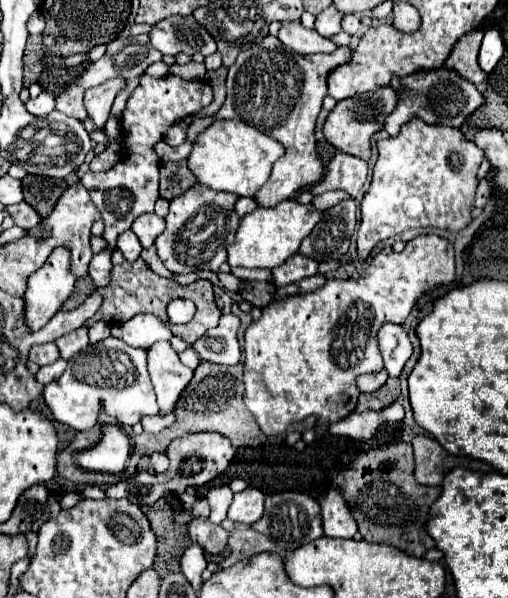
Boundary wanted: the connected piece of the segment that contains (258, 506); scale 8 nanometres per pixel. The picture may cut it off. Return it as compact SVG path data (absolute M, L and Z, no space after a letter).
M247 486L243 492L233 496L227 518L241 524L253 524L263 516L263 504L265 504L265 494L259 488Z

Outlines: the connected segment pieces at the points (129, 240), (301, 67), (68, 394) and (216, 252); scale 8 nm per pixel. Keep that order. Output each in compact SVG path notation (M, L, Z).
M127 230L127 232L123 232L123 234L119 236L117 248L119 248L119 252L125 256L125 260L129 260L129 262L137 260L139 254L141 254L141 250L143 250L141 244L139 244L139 240L137 240L137 236L135 236L131 230Z
M267 36L259 44L251 46L249 50L237 56L235 64L229 68L227 74L225 104L215 116L195 118L189 126L187 138L195 140L195 136L203 132L211 122L223 118L239 118L261 132L269 132L269 136L279 140L287 152L273 164L269 180L253 198L259 208L277 206L285 198L291 198L297 190L303 190L305 186L309 188L319 182L321 174L325 172L323 160L317 154L315 120L321 110L321 102L327 96L329 72L349 62L349 56L353 56L353 50L349 46L339 46L331 54L301 56L287 50L279 42L279 38Z
M107 338L107 348L105 350L123 350L127 356L131 356L131 362L135 366L135 384L127 386L127 388L99 388L99 386L91 386L87 382L79 382L73 374L73 362L69 362L67 370L63 372L63 376L51 384L45 386L43 390L43 398L49 406L49 410L53 412L53 416L71 426L73 430L91 430L97 424L99 412L109 414L111 418L115 418L119 422L119 426L135 426L137 422L141 422L143 416L155 416L159 414L159 406L155 400L155 392L149 380L149 372L147 372L147 350L141 348L131 348L125 342L119 342L117 338Z
M195 184L193 188L189 188L189 192L183 192L175 200L171 200L169 214L165 216L167 228L155 240L161 262L173 274L191 274L199 270L217 272L227 258L227 236L231 244L239 226L239 216L235 214L237 200L239 196L233 196L231 192L217 192L203 184Z

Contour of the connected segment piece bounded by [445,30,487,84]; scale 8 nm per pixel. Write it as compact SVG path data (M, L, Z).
M473 30L469 34L465 34L453 48L453 52L449 54L445 66L447 68L455 68L463 78L467 78L473 84L481 84L485 82L487 74L481 70L481 66L477 64L477 56L479 56L479 46L483 40L483 32L481 30Z

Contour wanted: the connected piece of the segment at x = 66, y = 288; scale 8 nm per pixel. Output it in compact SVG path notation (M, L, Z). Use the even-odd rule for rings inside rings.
M57 248L47 262L29 276L27 282L27 292L25 292L25 324L29 330L39 330L43 328L51 316L57 314L57 310L61 310L63 302L71 296L73 292L73 284L75 284L75 276L69 272L69 252L67 248Z

